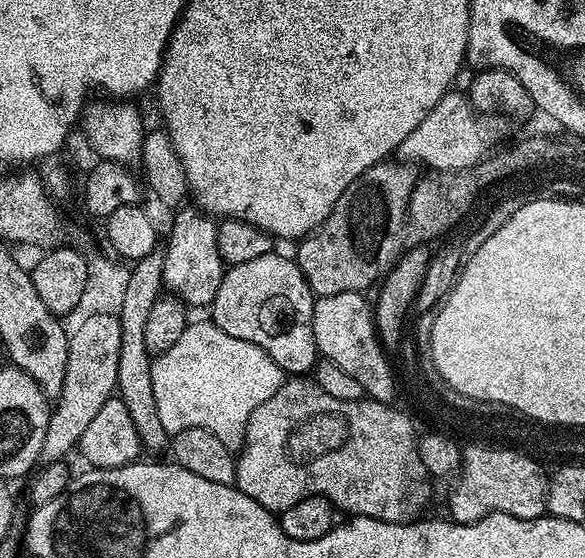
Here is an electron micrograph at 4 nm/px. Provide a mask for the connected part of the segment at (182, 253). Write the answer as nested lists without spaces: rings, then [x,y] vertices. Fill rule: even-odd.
[[[185,205],[176,212],[173,228],[169,231],[169,244],[159,263],[159,275],[170,292],[185,302],[186,308],[208,308],[219,293],[219,281],[223,281],[226,263],[219,257],[217,223],[206,212],[193,205]]]

